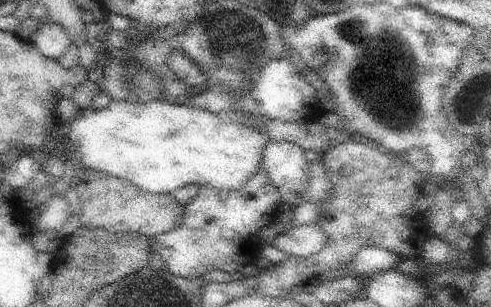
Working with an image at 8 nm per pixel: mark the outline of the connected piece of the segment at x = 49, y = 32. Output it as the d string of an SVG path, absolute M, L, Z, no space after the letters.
M49 19L39 23L39 30L33 43L43 56L55 60L65 55L69 46L72 45L69 35L63 30L63 27Z

